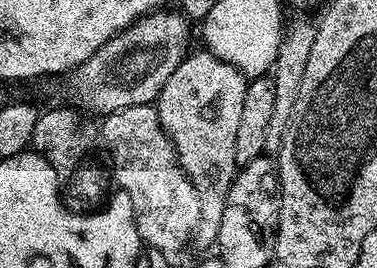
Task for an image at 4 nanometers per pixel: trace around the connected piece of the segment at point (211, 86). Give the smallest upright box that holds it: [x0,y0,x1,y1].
[156,51,248,249]

